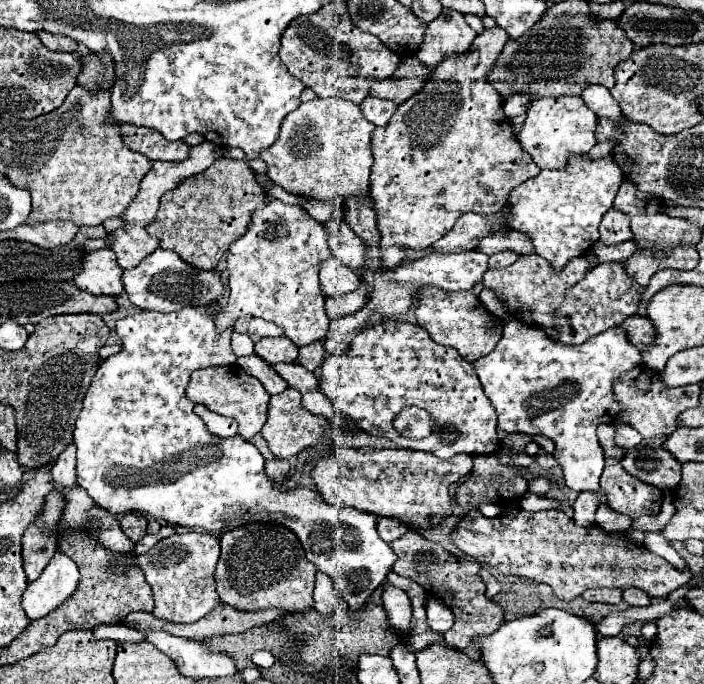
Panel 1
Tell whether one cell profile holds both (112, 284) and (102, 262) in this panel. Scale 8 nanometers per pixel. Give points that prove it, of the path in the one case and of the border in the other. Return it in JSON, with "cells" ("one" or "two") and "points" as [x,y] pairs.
{"cells":"one","points":[[115,283]]}

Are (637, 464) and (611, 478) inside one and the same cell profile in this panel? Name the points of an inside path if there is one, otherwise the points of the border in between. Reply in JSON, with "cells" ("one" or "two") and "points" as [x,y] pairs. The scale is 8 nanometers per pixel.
{"cells":"two","points":[[621,463],[630,475],[644,483],[648,483],[648,485],[657,487],[661,490],[662,494]]}

